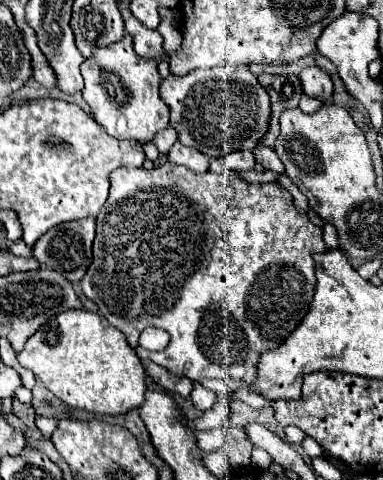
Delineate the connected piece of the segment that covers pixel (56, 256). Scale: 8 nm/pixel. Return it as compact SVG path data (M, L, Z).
M84 217L78 221L70 221L70 223L62 223L58 227L54 227L52 231L44 233L36 245L32 247L34 257L40 261L40 265L58 271L62 277L66 277L72 283L78 283L88 265L92 263L92 241L94 241L94 219L92 217Z

